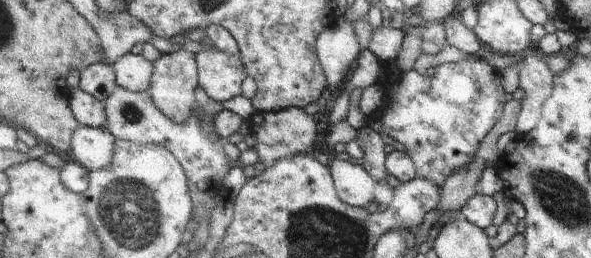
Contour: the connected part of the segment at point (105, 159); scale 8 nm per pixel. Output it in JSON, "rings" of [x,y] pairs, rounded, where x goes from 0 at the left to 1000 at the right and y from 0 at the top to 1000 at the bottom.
{"rings":[[[135,488],[122,543],[127,624],[152,667],[183,655],[193,624],[198,531],[179,492]]]}

